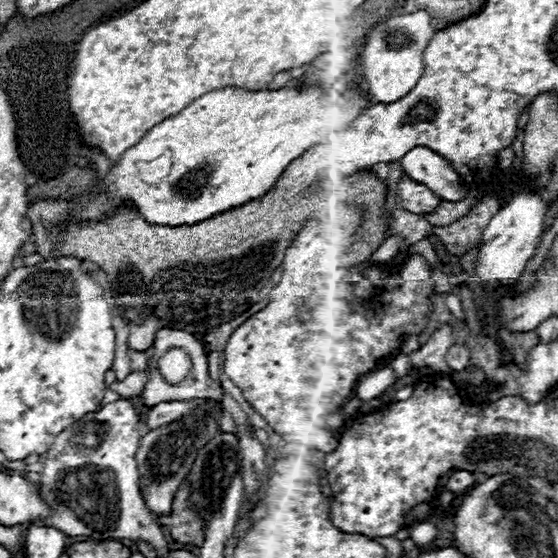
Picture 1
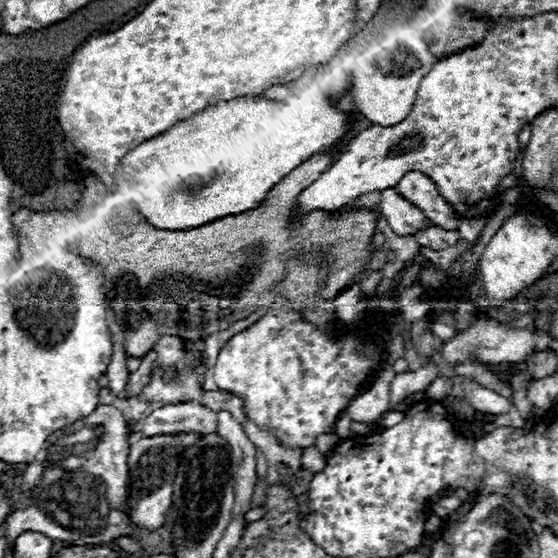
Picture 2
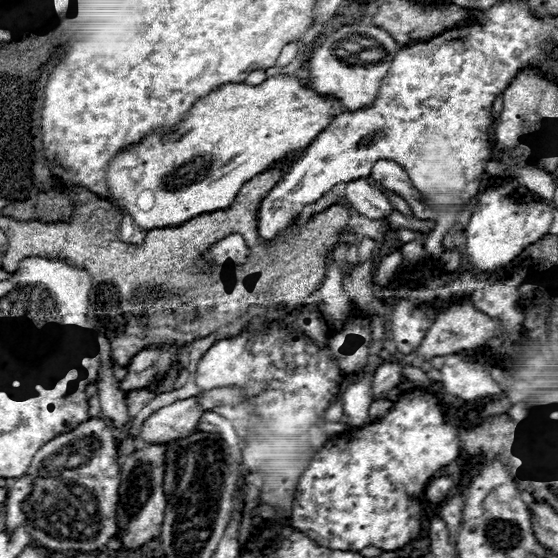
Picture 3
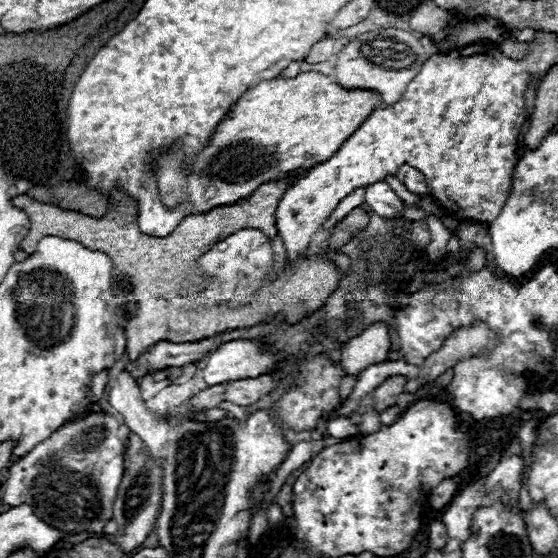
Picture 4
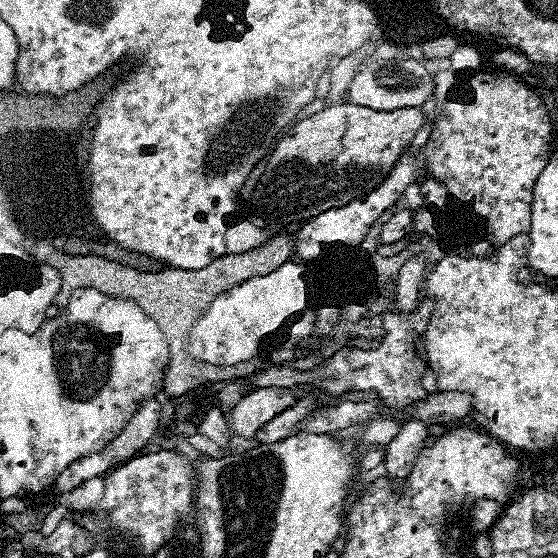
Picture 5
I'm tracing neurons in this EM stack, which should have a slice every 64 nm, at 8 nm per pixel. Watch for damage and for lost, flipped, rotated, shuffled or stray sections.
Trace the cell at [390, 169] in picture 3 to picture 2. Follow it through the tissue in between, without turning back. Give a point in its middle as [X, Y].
[415, 187]

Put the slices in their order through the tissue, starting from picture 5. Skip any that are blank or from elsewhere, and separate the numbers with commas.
5, 4, 3, 2, 1

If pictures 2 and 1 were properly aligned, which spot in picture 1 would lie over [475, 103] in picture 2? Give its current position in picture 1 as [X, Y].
[476, 76]

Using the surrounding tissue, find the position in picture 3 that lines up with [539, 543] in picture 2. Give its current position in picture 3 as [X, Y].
[537, 522]

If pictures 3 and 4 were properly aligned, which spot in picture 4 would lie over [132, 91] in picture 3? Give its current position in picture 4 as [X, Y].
[164, 80]

